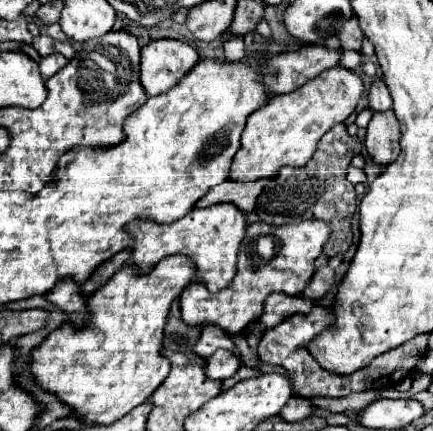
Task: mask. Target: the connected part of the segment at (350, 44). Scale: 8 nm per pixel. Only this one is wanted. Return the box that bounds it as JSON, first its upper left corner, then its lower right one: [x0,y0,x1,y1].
[339,17,363,51]

